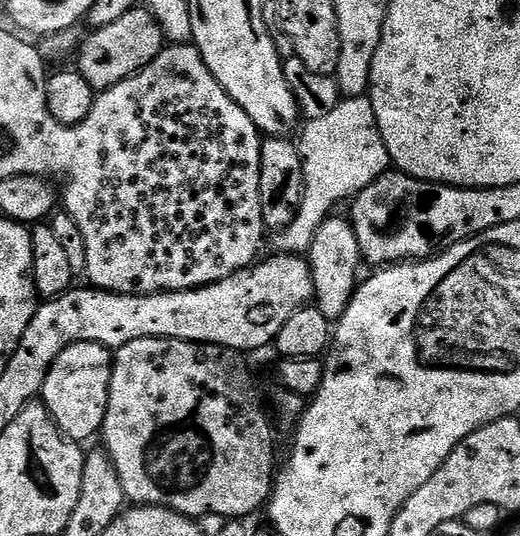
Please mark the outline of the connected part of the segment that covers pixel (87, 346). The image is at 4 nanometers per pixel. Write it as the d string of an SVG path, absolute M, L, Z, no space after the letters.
M77 341L59 353L47 373L41 400L54 418L55 425L73 442L86 443L86 438L91 438L94 434L96 437L103 429L109 400L112 361L112 351L100 342Z

